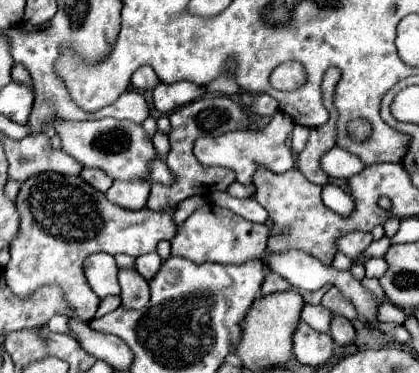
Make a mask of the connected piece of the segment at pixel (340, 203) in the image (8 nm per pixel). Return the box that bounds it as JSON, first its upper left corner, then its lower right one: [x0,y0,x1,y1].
[323,184,353,216]

